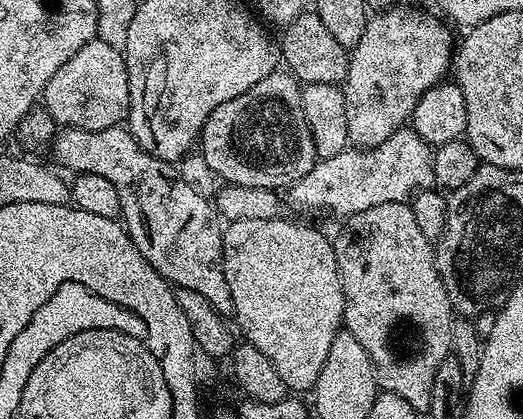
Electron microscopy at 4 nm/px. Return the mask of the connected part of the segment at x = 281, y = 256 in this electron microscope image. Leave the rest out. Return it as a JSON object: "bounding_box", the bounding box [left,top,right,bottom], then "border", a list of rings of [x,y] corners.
{"bounding_box":[223,218,344,394],"border":[[[246,218],[245,220],[233,220],[223,229],[224,234],[224,277],[230,286],[230,294],[234,298],[234,317],[235,327],[238,329],[239,335],[243,337],[249,344],[253,344],[258,350],[262,350],[262,354],[266,354],[266,358],[270,358],[270,362],[274,362],[274,370],[278,370],[278,378],[282,378],[285,389],[294,391],[296,394],[304,394],[307,390],[315,389],[318,382],[318,374],[322,374],[322,366],[326,366],[326,354],[330,354],[330,346],[334,342],[334,338],[342,331],[344,322],[344,291],[342,290],[342,282],[340,281],[340,271],[336,265],[336,249],[333,241],[328,240],[316,228],[311,228],[308,224],[295,224],[289,218],[281,218],[279,220],[271,220],[270,218]]]}

